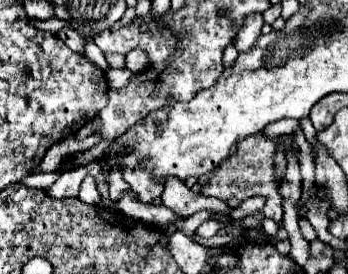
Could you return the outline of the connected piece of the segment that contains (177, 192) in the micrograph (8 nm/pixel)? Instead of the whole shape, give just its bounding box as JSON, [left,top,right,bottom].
[160,177,230,219]

